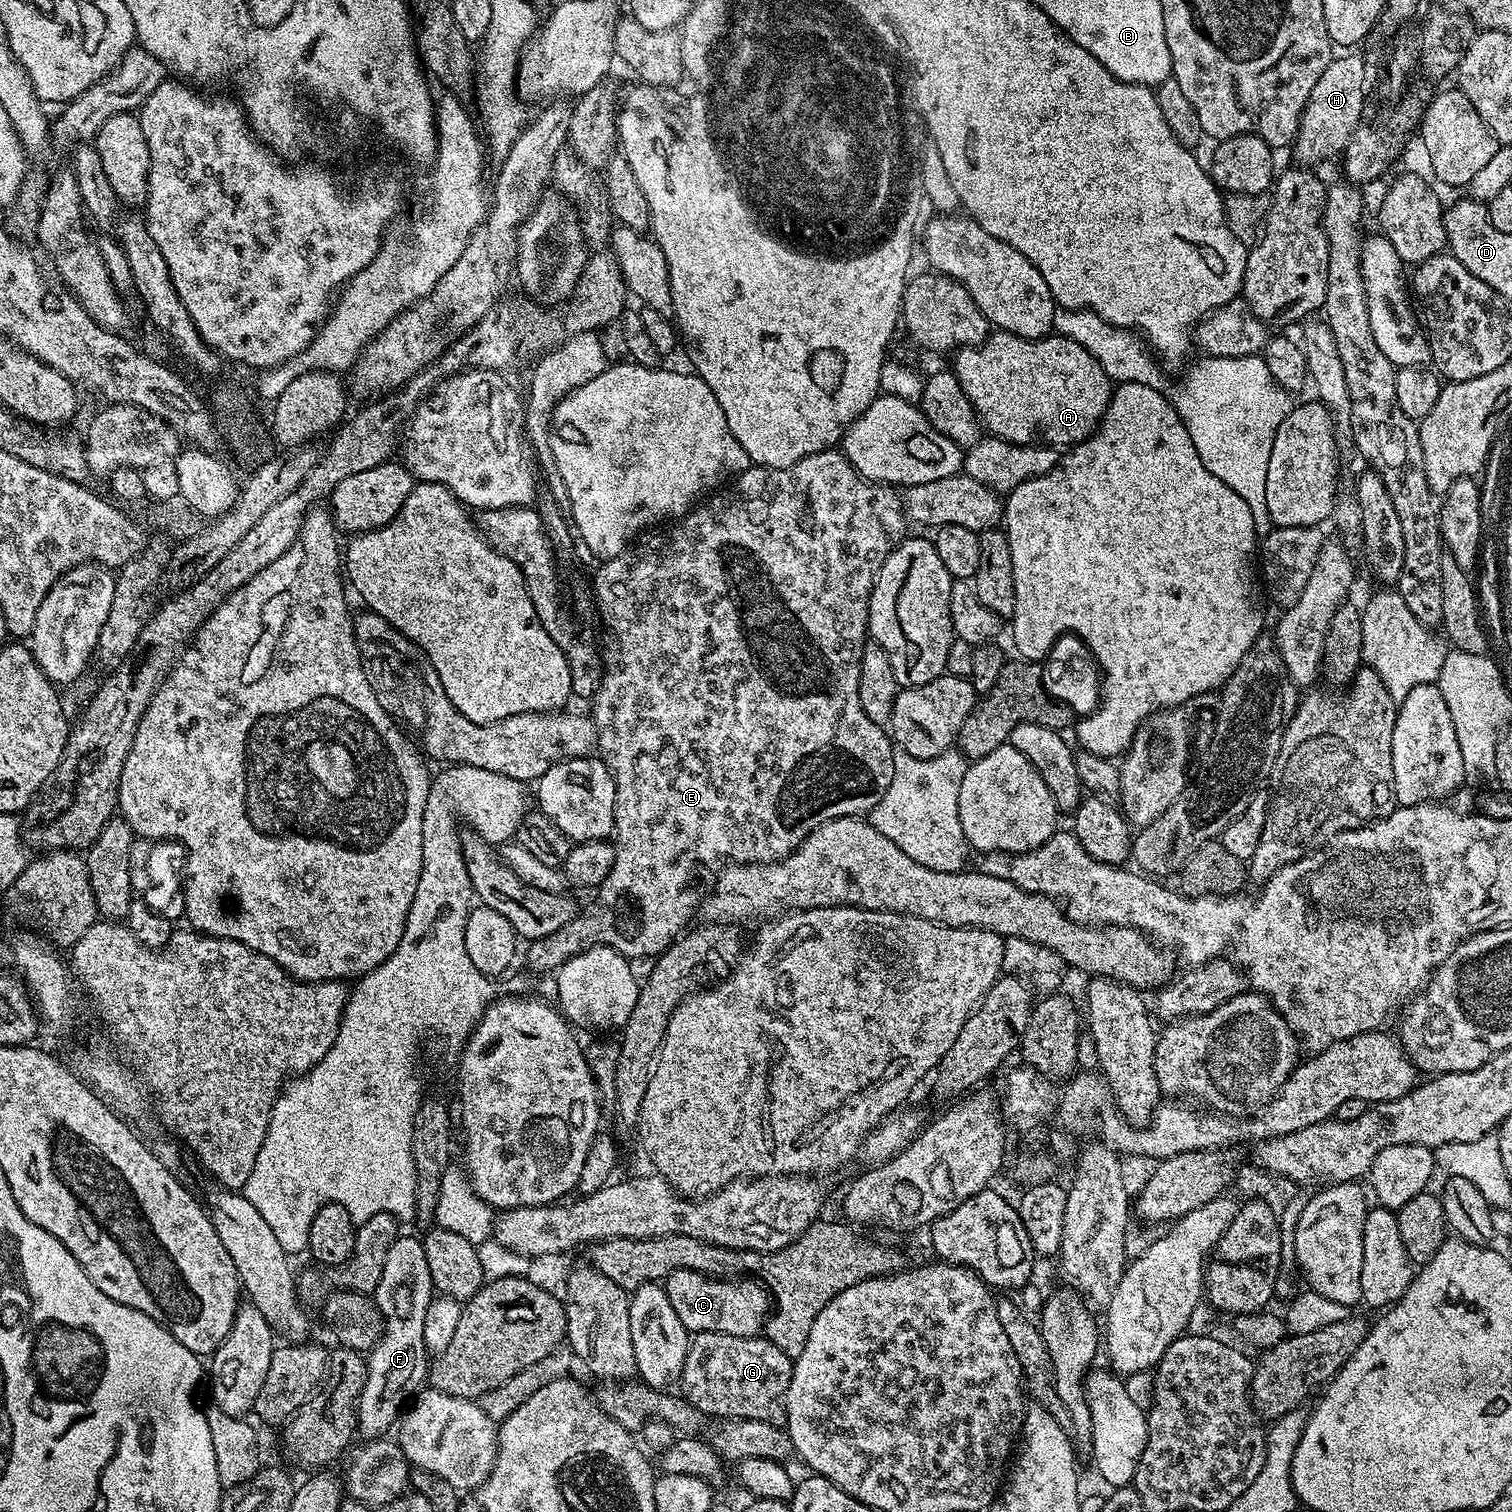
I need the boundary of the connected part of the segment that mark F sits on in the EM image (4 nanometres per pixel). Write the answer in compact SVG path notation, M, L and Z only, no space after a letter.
M407 1234L397 1236L390 1250L386 1250L382 1278L374 1293L376 1305L380 1307L384 1319L384 1333L366 1356L364 1385L360 1400L356 1403L356 1422L361 1437L383 1437L387 1433L384 1431L400 1420L406 1405L427 1381L430 1353L422 1338L422 1325L426 1318L426 1306L430 1306L433 1295L430 1266L426 1266L423 1243Z

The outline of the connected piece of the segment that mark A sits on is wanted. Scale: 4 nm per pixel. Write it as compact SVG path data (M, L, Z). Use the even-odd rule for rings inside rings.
M993 331L980 344L974 348L962 348L955 353L956 361L950 365L951 371L955 373L958 382L962 386L962 390L966 394L966 398L972 403L972 409L975 410L977 417L985 429L988 428L993 437L998 440L1005 440L1011 444L1030 444L1037 439L1036 432L1041 432L1045 436L1043 439L1052 446L1071 446L1080 444L1096 433L1096 429L1100 426L1100 421L1104 418L1104 411L1108 409L1108 403L1112 397L1114 387L1113 381L1109 380L1106 370L1102 370L1102 366L1098 366L1098 362L1086 350L1082 350L1082 346L1078 346L1078 342L1074 342L1065 336L1057 336L1049 334L1040 340L1031 340L1030 338L1022 338L1018 334L1010 334L1009 332Z

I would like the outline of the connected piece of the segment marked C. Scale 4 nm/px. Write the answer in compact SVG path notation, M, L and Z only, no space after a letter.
M679 1268L664 1277L664 1292L678 1314L678 1322L689 1333L725 1332L735 1336L760 1336L770 1316L770 1297L767 1288L756 1278L717 1278L704 1276L694 1270Z

